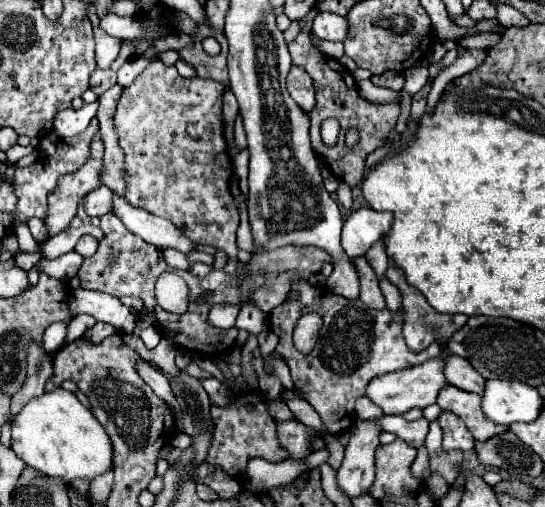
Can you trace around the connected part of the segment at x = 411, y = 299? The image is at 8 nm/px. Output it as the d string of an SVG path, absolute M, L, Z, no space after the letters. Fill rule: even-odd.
M393 264L387 268L385 278L387 278L393 286L397 286L397 288L401 290L401 296L403 296L403 336L405 336L405 342L407 342L409 350L421 352L421 350L425 350L429 344L433 344L433 342L437 342L437 340L443 342L443 344L447 344L449 338L451 338L459 328L465 326L467 316L463 316L463 314L455 314L455 316L451 316L451 314L437 314L437 312L427 304L425 296L423 296L419 290L413 290L413 286L409 286L409 284L405 282L405 276L401 274L401 270L393 268Z

